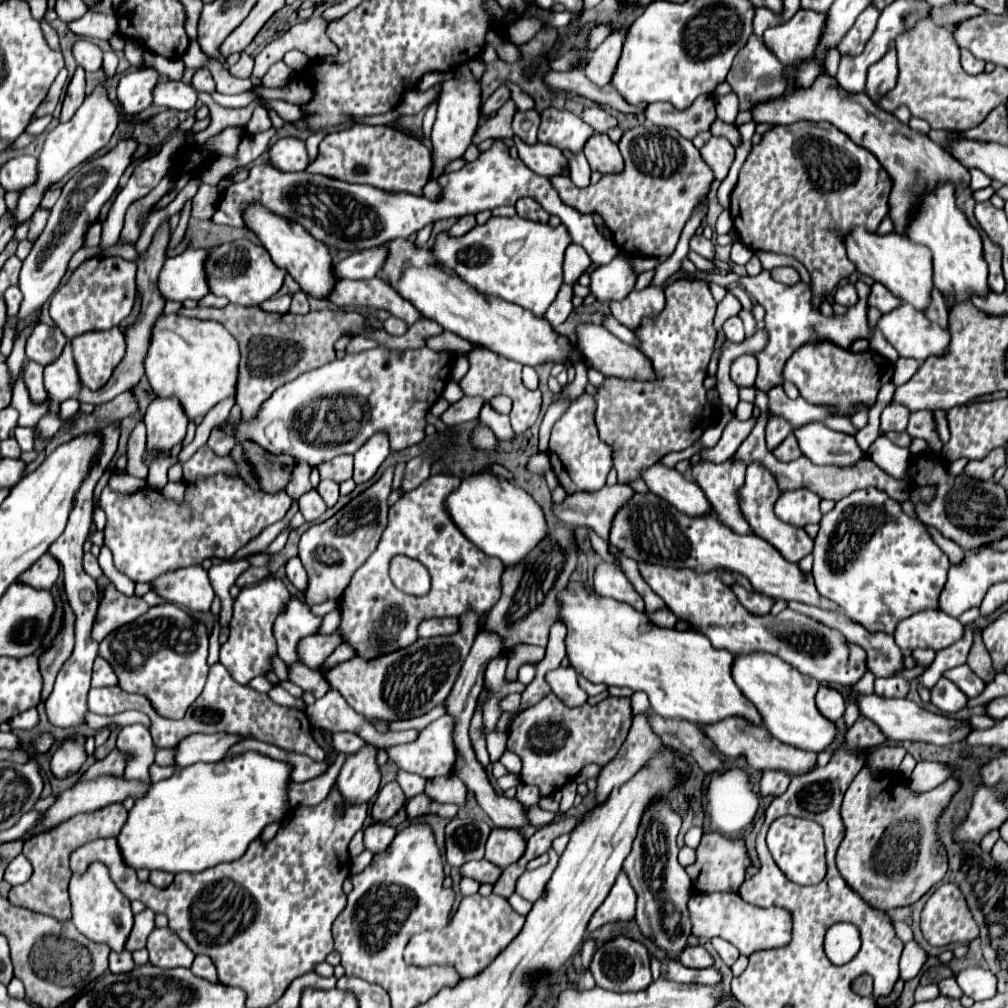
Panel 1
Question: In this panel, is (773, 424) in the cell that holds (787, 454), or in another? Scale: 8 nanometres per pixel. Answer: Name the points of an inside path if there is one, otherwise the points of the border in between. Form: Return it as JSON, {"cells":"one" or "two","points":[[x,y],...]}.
{"cells":"two","points":[[773,452],[791,433],[793,433]]}

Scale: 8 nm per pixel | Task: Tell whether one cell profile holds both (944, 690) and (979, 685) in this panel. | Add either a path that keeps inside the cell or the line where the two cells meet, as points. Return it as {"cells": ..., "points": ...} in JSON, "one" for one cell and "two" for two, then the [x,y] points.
{"cells":"two","points":[[943,677],[954,682],[969,699]]}

